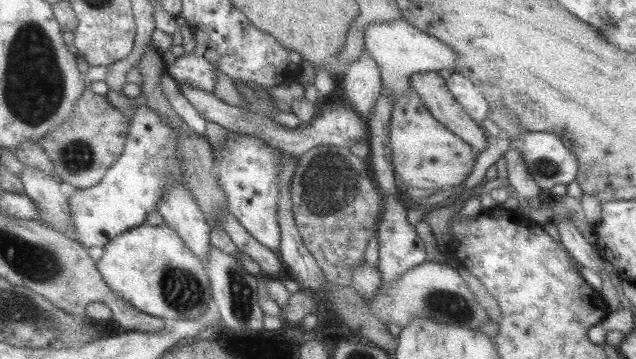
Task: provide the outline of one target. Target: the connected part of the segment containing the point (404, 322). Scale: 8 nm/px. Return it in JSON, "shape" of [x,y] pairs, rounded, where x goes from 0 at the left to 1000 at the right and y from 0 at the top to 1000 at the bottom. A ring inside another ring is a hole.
{"shape":[[[684,724],[665,727],[637,755],[627,777],[596,794],[593,816],[583,833],[572,838],[580,869],[590,886],[596,886],[599,903],[605,908],[621,903],[629,919],[643,908],[646,891],[653,886],[678,886],[681,897],[690,903],[719,903],[741,916],[753,914],[766,891],[761,858],[720,763],[719,747],[687,733]]]}

